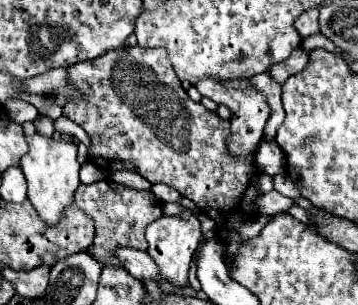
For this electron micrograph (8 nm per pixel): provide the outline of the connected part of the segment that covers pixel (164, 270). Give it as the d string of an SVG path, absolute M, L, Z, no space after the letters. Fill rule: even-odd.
M189 214L189 216L161 216L159 220L155 220L151 226L147 226L147 254L157 262L159 268L159 276L175 286L175 288L189 288L189 266L191 266L191 258L193 252L199 246L201 240L201 228L199 228L199 220Z

